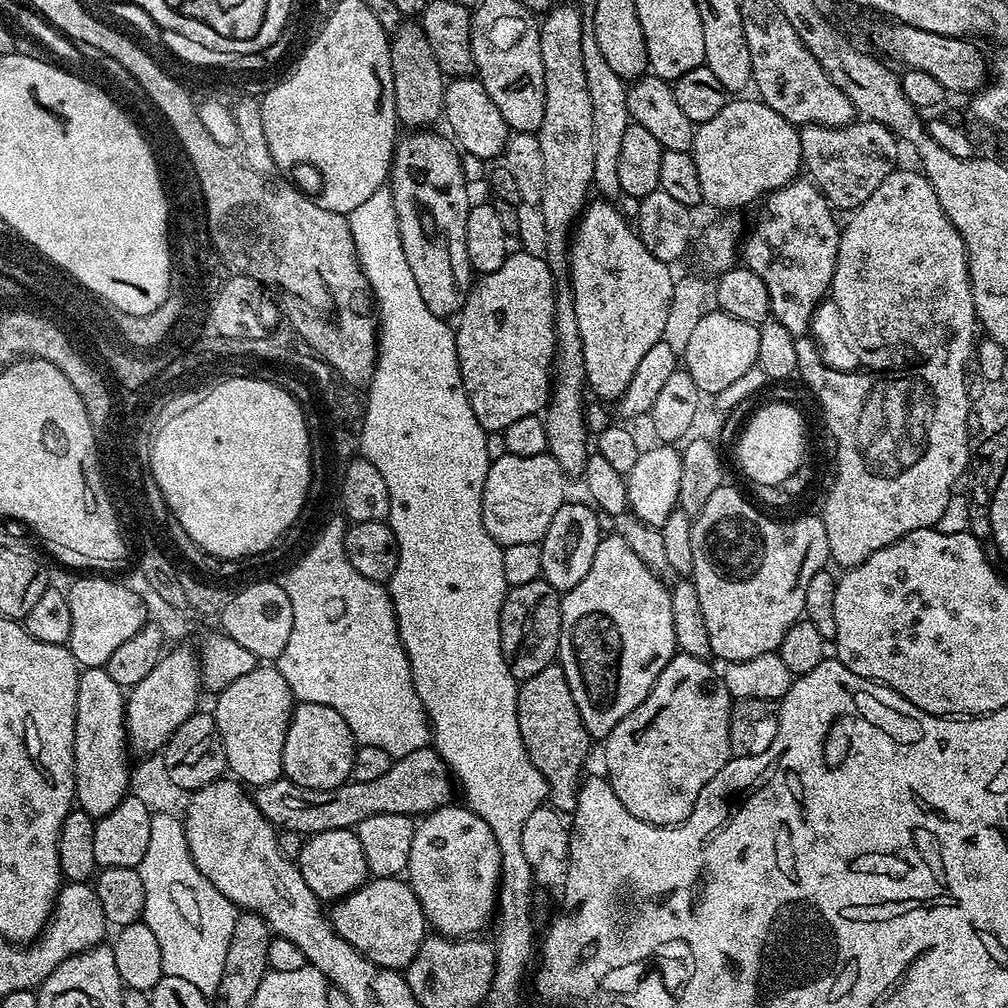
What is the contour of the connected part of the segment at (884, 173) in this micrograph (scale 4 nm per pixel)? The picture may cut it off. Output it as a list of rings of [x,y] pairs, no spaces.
[[[856,118],[842,128],[806,124],[799,129],[799,133],[803,171],[827,198],[833,209],[860,208],[862,202],[866,202],[866,198],[870,198],[870,194],[874,194],[874,190],[882,186],[886,177],[897,171],[896,159],[900,156],[901,145],[898,143],[898,137],[884,124]]]

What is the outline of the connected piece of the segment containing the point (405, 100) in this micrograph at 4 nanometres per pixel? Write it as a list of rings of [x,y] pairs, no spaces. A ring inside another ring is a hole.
[[[404,22],[391,33],[390,66],[394,78],[394,102],[396,118],[408,130],[424,130],[435,120],[441,119],[444,111],[444,85],[446,77],[434,58],[434,50],[430,50],[430,41],[424,29],[416,22]]]

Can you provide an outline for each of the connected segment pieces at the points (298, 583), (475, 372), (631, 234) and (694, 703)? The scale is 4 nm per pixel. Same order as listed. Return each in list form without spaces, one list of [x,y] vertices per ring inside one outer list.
[[[340,520],[330,521],[304,557],[282,577],[294,609],[294,627],[278,667],[299,703],[318,702],[318,706],[338,710],[357,745],[378,746],[399,758],[429,747],[428,715],[414,690],[388,589],[362,578],[350,566],[344,549],[346,524]]]
[[[518,250],[518,252],[513,251],[508,255],[506,262],[502,262],[502,266],[498,266],[498,270],[483,273],[483,275],[473,283],[472,289],[468,291],[466,302],[463,308],[460,309],[458,319],[454,324],[456,349],[458,350],[458,366],[462,374],[464,389],[470,398],[470,406],[474,410],[474,418],[478,418],[478,422],[487,433],[503,433],[504,428],[511,426],[516,419],[535,416],[545,411],[552,387],[552,361],[556,359],[556,282],[557,277],[553,276],[547,259],[545,259],[543,255]]]
[[[596,198],[585,207],[580,213],[580,218],[576,222],[574,231],[570,236],[570,247],[568,250],[568,276],[572,285],[572,293],[574,294],[574,314],[578,318],[578,334],[582,338],[582,358],[584,359],[584,379],[587,387],[596,396],[601,396],[604,400],[619,401],[620,395],[626,390],[626,386],[630,386],[630,378],[634,378],[634,370],[638,370],[638,365],[642,363],[642,358],[654,346],[654,342],[663,340],[663,330],[666,325],[666,316],[670,312],[672,289],[674,285],[674,277],[672,278],[673,269],[669,265],[663,264],[658,258],[654,258],[654,254],[650,254],[650,250],[646,250],[646,246],[640,240],[640,233],[629,221],[624,219],[624,215],[620,213],[619,207],[615,203],[609,202],[604,198]]]
[[[685,652],[673,656],[671,662],[662,670],[662,674],[658,674],[648,697],[637,708],[630,710],[630,714],[626,714],[626,718],[622,718],[622,722],[618,722],[618,726],[614,726],[614,730],[610,730],[608,736],[603,737],[605,768],[603,771],[606,773],[606,779],[610,782],[614,794],[618,794],[618,802],[622,802],[622,806],[626,806],[626,810],[630,810],[630,814],[634,814],[634,818],[638,818],[642,822],[650,822],[663,828],[684,823],[686,818],[690,818],[690,814],[702,794],[702,786],[706,786],[706,782],[710,782],[710,778],[714,778],[714,774],[718,774],[718,770],[722,770],[722,766],[726,766],[726,762],[730,759],[728,719],[732,713],[734,701],[726,690],[721,673],[717,669],[715,672],[710,665],[708,660],[694,658]]]

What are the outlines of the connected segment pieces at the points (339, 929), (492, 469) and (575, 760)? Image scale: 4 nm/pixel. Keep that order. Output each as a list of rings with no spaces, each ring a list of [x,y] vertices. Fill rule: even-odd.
[[[372,878],[330,908],[332,928],[370,962],[383,968],[407,969],[426,935],[424,911],[407,879]]]
[[[547,454],[534,458],[504,455],[489,463],[486,486],[482,490],[482,522],[501,546],[514,542],[537,543],[544,539],[554,514],[566,503],[566,474],[558,462]]]
[[[553,662],[550,666],[546,666],[546,670],[538,670],[534,678],[519,681],[516,697],[518,730],[522,730],[522,742],[526,746],[526,754],[530,754],[530,762],[538,766],[538,774],[546,778],[551,807],[561,814],[571,814],[576,808],[576,794],[582,783],[580,771],[588,760],[590,737],[582,722],[582,714],[578,714],[578,702],[574,702],[574,694],[570,694],[570,682],[566,682],[564,668],[559,662]]]

